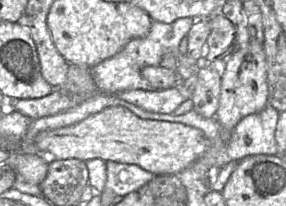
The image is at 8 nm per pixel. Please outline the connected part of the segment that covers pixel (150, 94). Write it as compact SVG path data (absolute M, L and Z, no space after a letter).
M178 87L154 91L135 89L112 95L116 95L118 98L146 111L161 114L172 114L185 101L185 96Z

